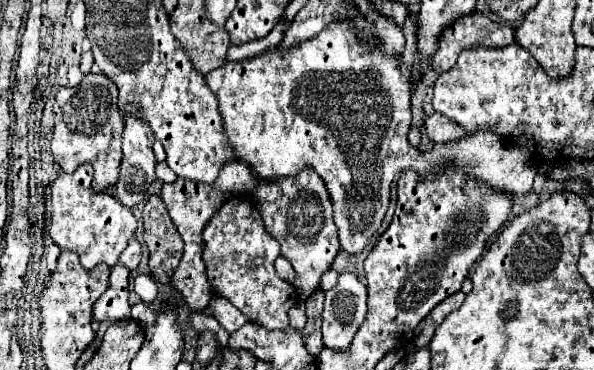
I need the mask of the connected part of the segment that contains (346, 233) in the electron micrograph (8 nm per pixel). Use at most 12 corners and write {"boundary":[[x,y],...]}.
{"boundary":[[347,22],[205,76],[239,160],[315,170],[359,254],[399,170],[523,196],[531,152],[421,154],[411,78]]}

